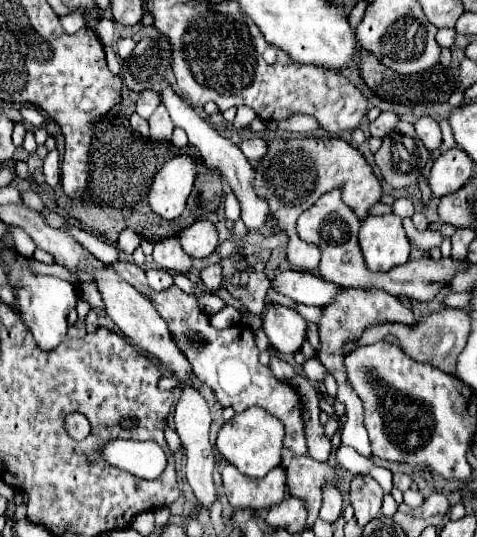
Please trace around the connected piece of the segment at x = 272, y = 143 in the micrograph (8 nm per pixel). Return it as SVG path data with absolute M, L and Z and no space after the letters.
M299 137L299 139L265 139L269 153L259 159L255 165L255 193L263 197L271 209L271 235L285 231L289 237L287 243L287 261L295 271L315 271L321 251L305 243L295 233L297 217L309 209L323 191L329 191L337 185L343 187L343 203L349 205L357 217L363 221L371 205L381 197L381 183L373 175L373 169L363 159L363 155L343 139L333 137Z

